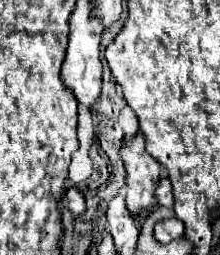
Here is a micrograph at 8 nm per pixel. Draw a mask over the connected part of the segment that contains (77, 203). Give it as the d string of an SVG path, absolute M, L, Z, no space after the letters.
M69 187L67 189L67 193L65 193L65 197L67 197L67 201L69 201L69 211L77 217L77 215L83 215L85 213L85 197L83 197L83 193L77 189L77 187Z

